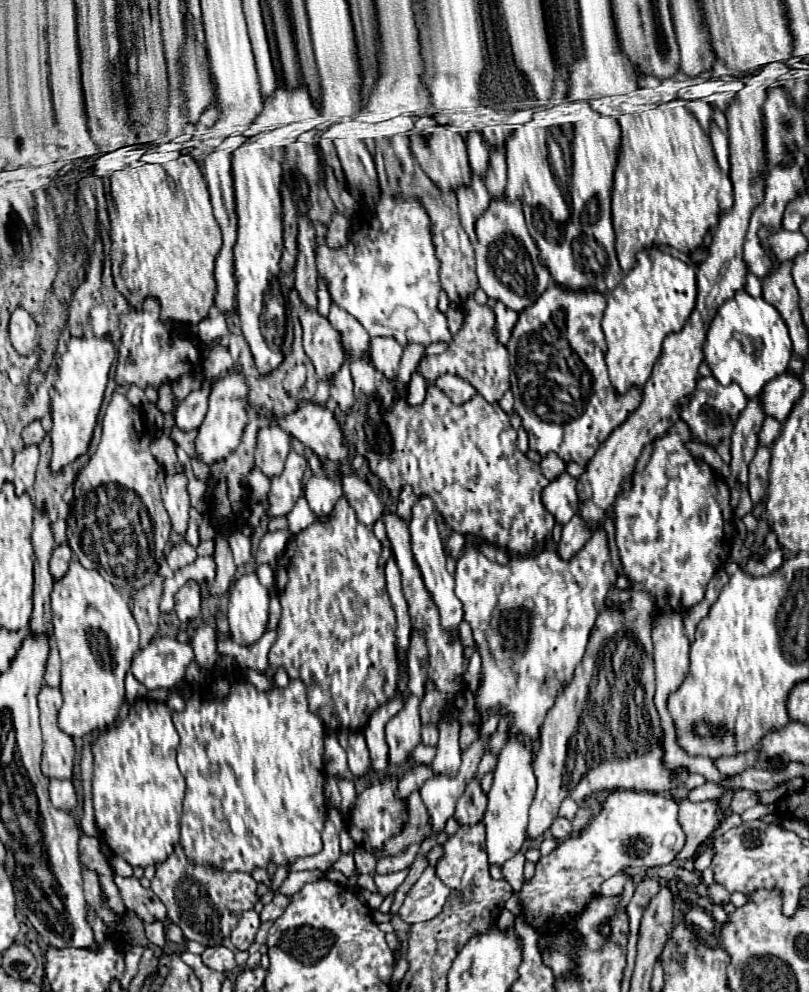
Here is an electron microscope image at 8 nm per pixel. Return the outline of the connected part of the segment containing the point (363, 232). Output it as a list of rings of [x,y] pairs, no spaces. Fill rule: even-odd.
[[[384,196],[376,206],[372,220],[365,220],[358,232],[352,232],[350,242],[342,250],[330,250],[324,238],[318,242],[318,274],[330,282],[330,296],[348,314],[352,314],[374,336],[392,336],[400,344],[450,340],[446,316],[438,310],[438,258],[434,254],[430,218],[420,200],[400,200]],[[406,314],[404,324],[394,324],[392,318]]]

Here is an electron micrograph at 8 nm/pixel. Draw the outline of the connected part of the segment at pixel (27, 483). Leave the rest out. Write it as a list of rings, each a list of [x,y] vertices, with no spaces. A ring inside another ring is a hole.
[[[26,446],[14,454],[14,464],[12,464],[14,480],[12,480],[12,484],[16,488],[16,494],[24,494],[32,488],[36,464],[38,464],[38,446]]]

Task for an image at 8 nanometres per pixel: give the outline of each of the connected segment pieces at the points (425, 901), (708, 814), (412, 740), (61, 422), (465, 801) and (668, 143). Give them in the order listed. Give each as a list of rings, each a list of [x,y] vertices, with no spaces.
[[[426,868],[420,880],[410,888],[398,914],[408,924],[432,920],[434,916],[440,914],[448,894],[450,894],[450,888],[436,878],[436,870]]]
[[[728,790],[722,798],[722,808],[718,808],[716,802],[706,800],[706,802],[680,802],[680,826],[686,832],[686,844],[678,852],[676,860],[686,860],[690,858],[698,846],[720,826],[720,820],[728,814],[730,810],[730,800],[732,800],[732,790]]]
[[[410,696],[406,706],[386,724],[388,760],[392,764],[404,764],[410,758],[410,752],[420,744],[418,706],[420,706],[418,698]]]
[[[82,336],[68,342],[66,354],[58,362],[58,380],[54,384],[54,396],[50,404],[52,412],[52,460],[50,470],[60,472],[88,450],[100,404],[104,398],[108,372],[114,362],[114,348],[108,338]]]
[[[470,780],[464,794],[460,796],[460,800],[456,804],[454,818],[458,824],[474,826],[482,820],[484,810],[486,810],[486,794],[482,792],[478,780]]]
[[[684,100],[666,102],[642,114],[618,116],[618,122],[622,128],[622,142],[618,150],[618,166],[614,170],[611,210],[616,232],[616,254],[622,270],[632,270],[634,254],[650,244],[664,244],[690,254],[702,244],[706,232],[718,224],[720,214],[730,210],[734,204],[732,182],[728,176],[722,176],[708,134],[684,108]]]

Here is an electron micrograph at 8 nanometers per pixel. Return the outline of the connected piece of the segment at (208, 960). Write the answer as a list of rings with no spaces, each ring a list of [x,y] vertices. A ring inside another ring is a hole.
[[[216,946],[216,948],[206,948],[202,952],[202,962],[212,968],[212,970],[220,970],[220,972],[230,972],[236,966],[234,960],[234,952],[228,950],[226,946]]]

